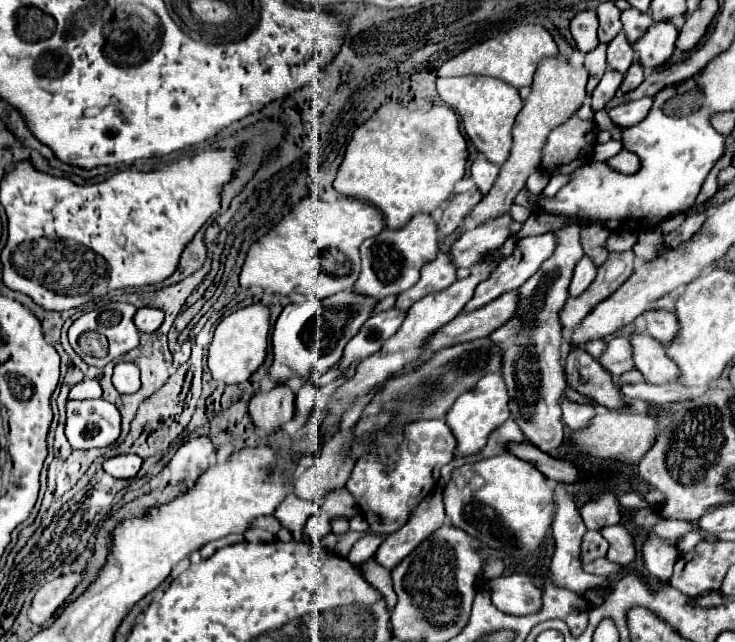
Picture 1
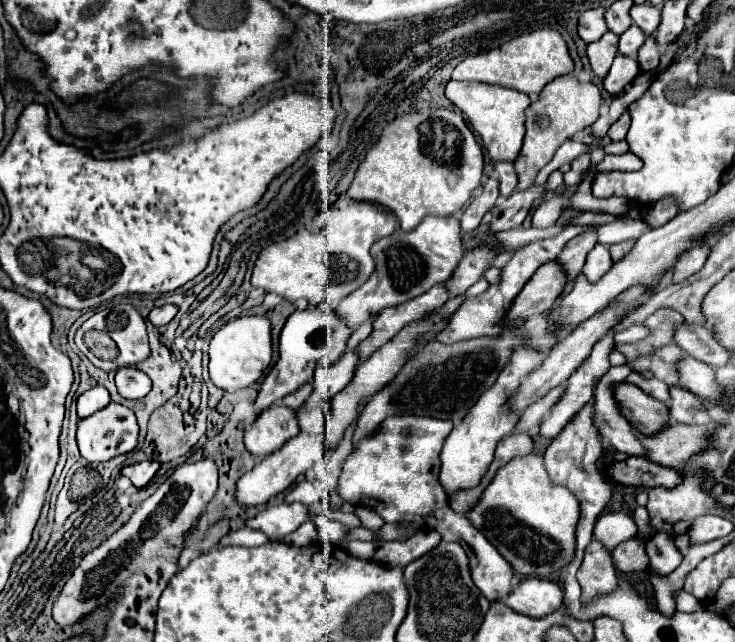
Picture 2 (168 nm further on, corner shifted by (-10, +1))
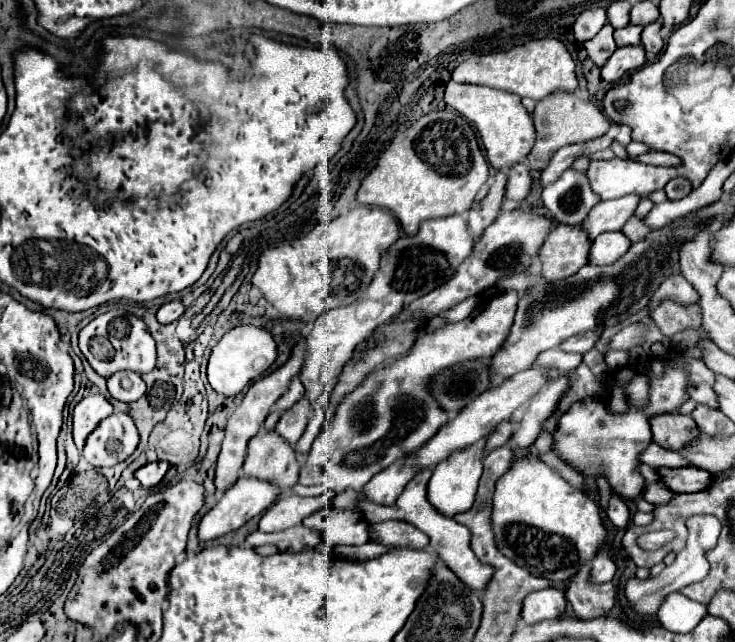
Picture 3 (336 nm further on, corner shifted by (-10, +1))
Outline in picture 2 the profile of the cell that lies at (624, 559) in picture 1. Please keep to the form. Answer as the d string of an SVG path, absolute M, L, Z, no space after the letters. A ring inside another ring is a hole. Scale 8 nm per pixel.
M681 590L681 592L677 594L675 604L677 604L677 610L681 610L681 612L693 612L693 610L697 610L697 608L703 608L701 602L699 602L695 596L687 594L685 590Z

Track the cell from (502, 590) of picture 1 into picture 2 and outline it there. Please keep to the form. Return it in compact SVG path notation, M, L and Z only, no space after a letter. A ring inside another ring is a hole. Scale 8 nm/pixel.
M525 578L517 582L513 592L507 596L505 604L531 618L543 618L561 608L563 592L561 588L547 578Z

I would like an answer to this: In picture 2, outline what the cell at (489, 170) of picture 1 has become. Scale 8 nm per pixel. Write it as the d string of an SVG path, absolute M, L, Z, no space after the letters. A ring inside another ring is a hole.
M497 162L495 172L499 174L501 182L501 196L509 196L517 188L517 172L511 162Z

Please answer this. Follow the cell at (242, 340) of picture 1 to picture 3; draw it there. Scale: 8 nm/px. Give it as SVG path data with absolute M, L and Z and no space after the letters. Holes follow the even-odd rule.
M239 324L231 328L223 338L213 346L209 364L207 364L207 380L211 388L223 396L235 396L245 386L253 384L261 374L269 370L269 366L277 358L277 346L269 330L257 328L251 324Z

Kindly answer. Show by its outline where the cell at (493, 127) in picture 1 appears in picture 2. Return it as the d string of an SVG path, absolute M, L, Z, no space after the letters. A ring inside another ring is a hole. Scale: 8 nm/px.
M455 82L445 88L445 96L467 116L469 124L481 136L493 162L513 162L522 148L525 135L525 108L531 104L529 96L503 86L491 86L483 82Z

